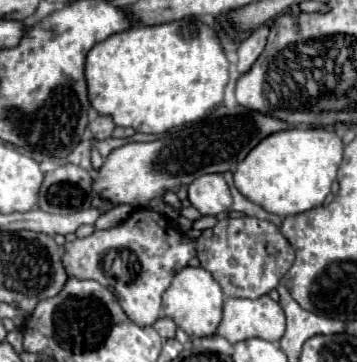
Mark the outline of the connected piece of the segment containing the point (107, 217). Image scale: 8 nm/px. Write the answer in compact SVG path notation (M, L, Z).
M115 205L109 211L105 211L97 221L95 221L95 229L109 229L115 227L117 223L121 223L127 215L131 213L129 205Z

